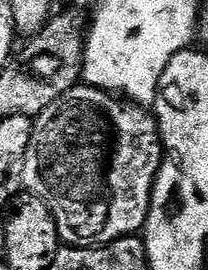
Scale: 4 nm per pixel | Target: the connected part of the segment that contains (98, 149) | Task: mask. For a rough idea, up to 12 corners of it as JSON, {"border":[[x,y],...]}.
{"border":[[78,85],[33,119],[23,187],[62,244],[144,228],[146,108]]}

